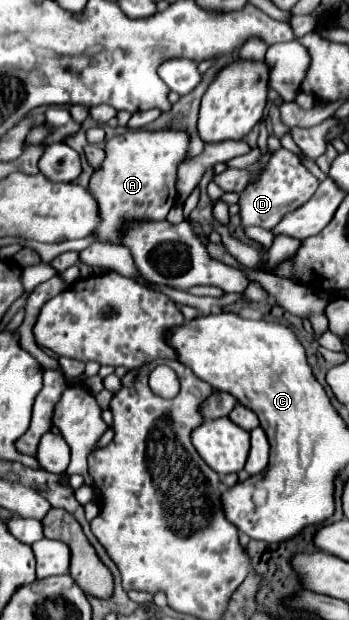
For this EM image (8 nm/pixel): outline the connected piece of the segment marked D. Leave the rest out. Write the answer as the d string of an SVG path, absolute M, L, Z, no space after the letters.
M279 148L277 152L271 154L271 160L265 172L261 174L259 182L249 184L241 194L239 206L241 206L243 226L261 226L261 228L273 230L283 220L285 214L303 206L315 194L317 186L319 186L319 180L301 164L299 158L293 152Z

